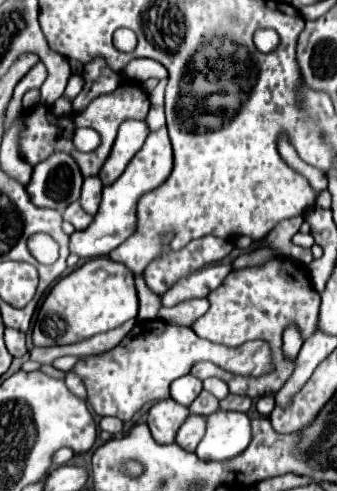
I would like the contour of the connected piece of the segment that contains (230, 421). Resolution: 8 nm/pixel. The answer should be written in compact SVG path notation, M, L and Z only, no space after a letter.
M216 410L206 418L206 434L196 448L200 460L224 462L242 454L252 440L250 418L244 412Z

